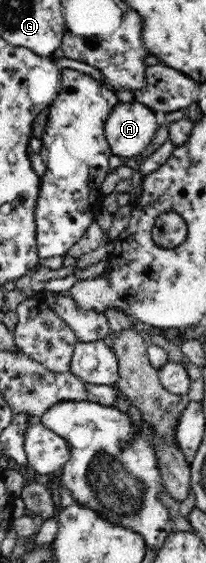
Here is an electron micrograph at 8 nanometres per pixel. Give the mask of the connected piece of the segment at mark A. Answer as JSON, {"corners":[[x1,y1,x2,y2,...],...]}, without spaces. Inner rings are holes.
{"corners":[[119,101,105,122,106,140,119,158,139,156,155,137,161,117,147,106]]}

